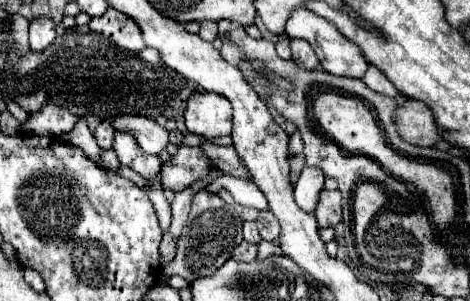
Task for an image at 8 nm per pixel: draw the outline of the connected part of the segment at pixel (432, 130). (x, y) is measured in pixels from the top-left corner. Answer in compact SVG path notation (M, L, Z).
M406 100L396 110L396 124L400 136L416 146L434 146L442 140L440 130L432 118L432 110L420 100Z

